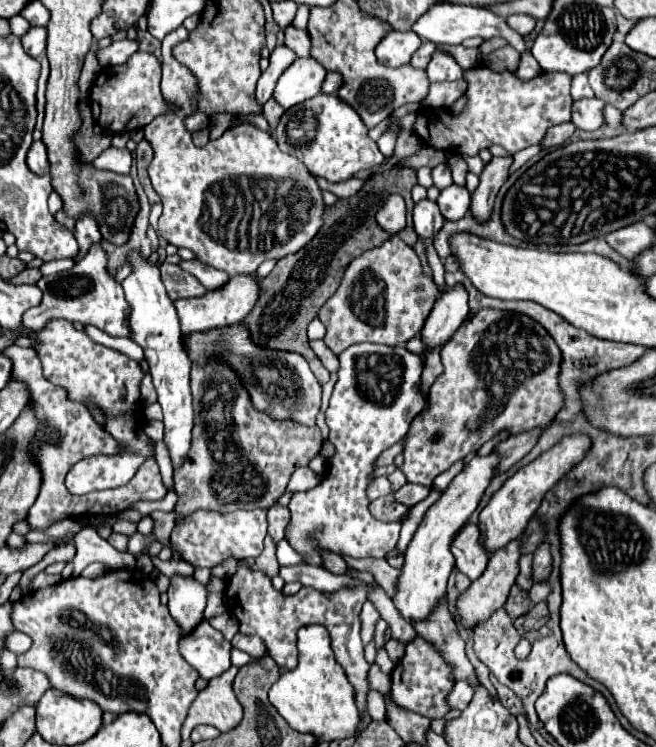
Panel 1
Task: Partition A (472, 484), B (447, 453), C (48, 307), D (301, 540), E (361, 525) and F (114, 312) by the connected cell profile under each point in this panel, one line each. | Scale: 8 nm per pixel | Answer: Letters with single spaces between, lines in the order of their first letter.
A
B
C F
D E

